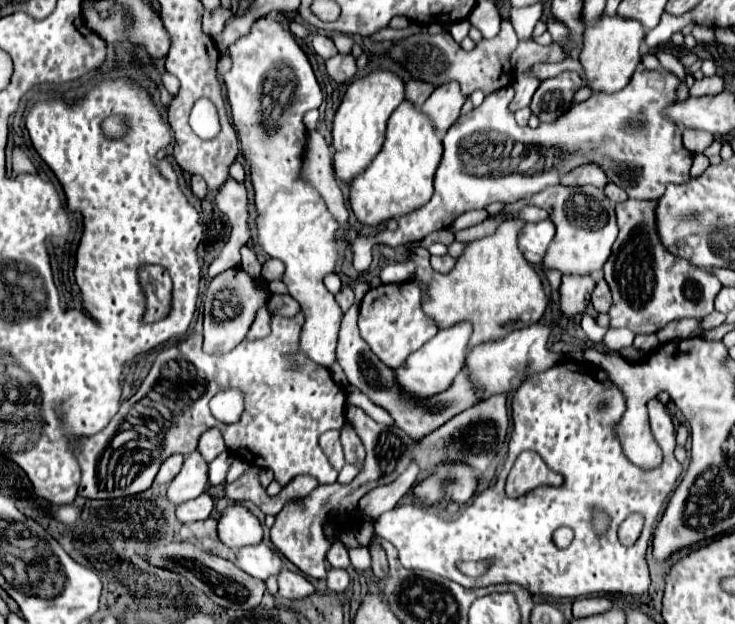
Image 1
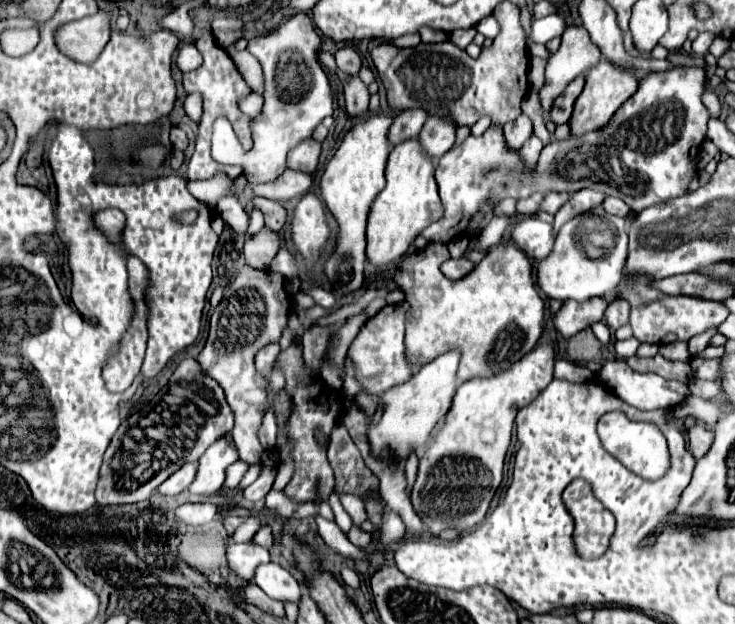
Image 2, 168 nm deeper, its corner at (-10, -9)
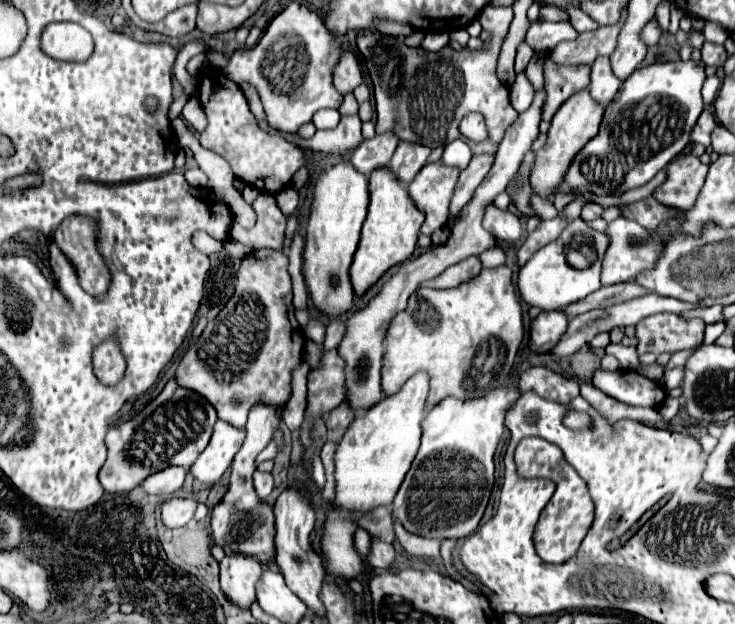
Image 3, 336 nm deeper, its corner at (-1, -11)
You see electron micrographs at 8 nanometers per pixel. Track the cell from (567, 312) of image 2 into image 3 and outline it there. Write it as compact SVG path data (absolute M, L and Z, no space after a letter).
M563 310L553 312L541 312L531 322L531 350L535 352L551 352L561 336L565 334L569 326L569 316Z

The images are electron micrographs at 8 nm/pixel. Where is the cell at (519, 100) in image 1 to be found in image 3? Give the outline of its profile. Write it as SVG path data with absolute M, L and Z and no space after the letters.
M479 154L479 156L471 158L469 166L459 176L455 196L453 196L453 204L451 204L451 218L457 216L461 212L461 208L473 198L473 192L477 190L477 186L487 176L489 168L493 166L493 160L495 160L493 154Z

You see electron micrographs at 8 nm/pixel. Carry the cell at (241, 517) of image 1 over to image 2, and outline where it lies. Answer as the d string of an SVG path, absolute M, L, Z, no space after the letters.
M230 542L226 558L228 558L230 570L236 576L244 578L246 582L254 580L254 570L258 568L258 564L270 562L268 550L262 548L262 546L254 546L252 542L246 542L246 544L234 544L234 542Z

